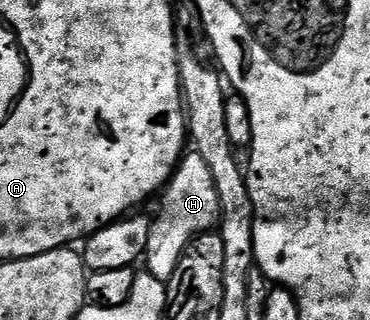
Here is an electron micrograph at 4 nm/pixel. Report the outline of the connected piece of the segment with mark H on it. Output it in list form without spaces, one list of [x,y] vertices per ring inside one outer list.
[[[189,150],[181,157],[173,177],[160,193],[161,209],[151,220],[151,238],[147,238],[147,250],[143,264],[155,278],[168,282],[175,274],[187,246],[196,236],[212,232],[220,225],[221,207],[215,190],[215,177],[207,167],[207,161]]]

